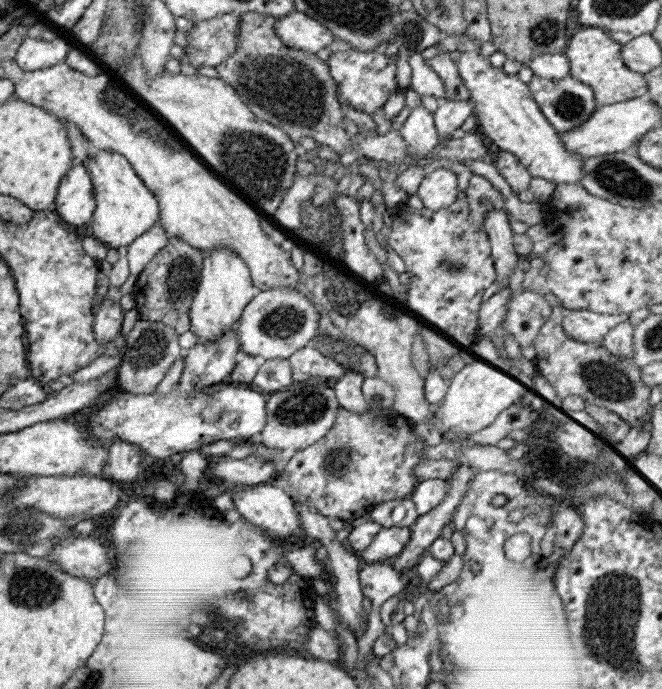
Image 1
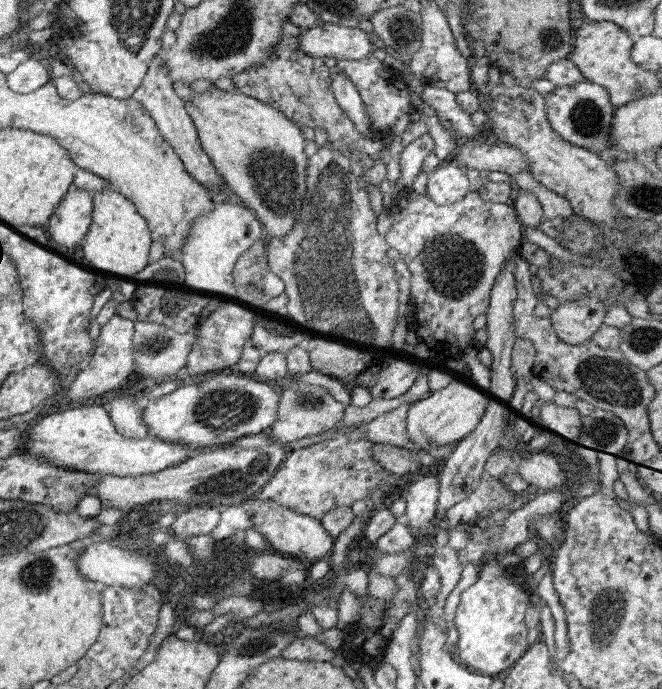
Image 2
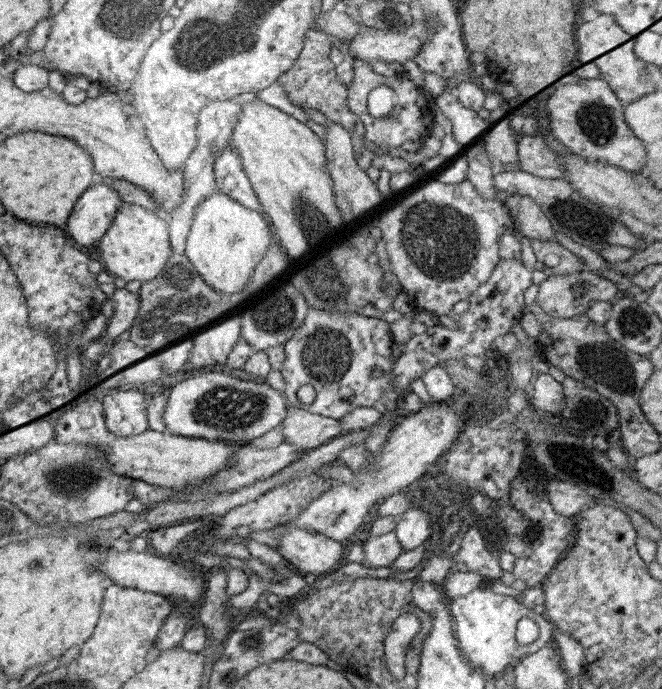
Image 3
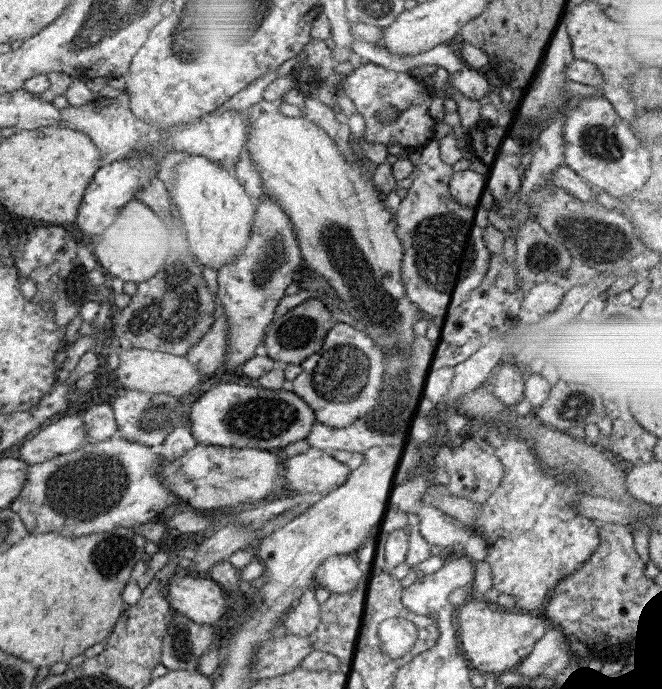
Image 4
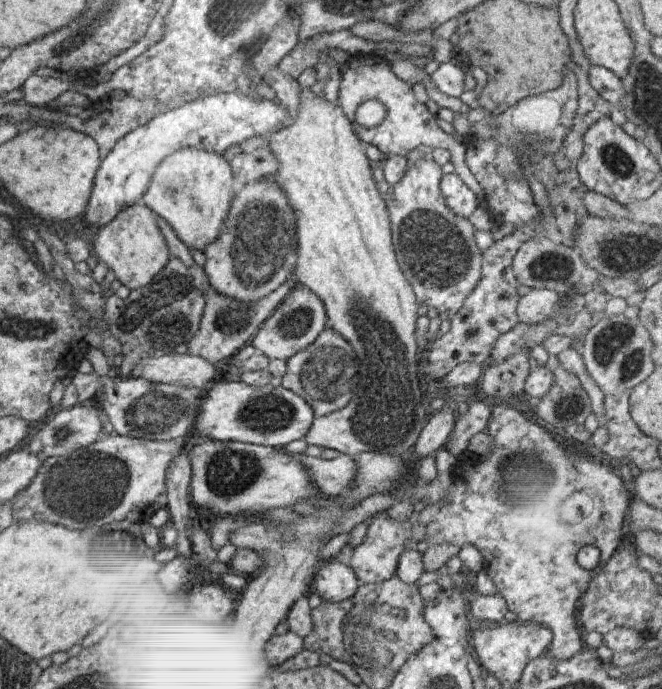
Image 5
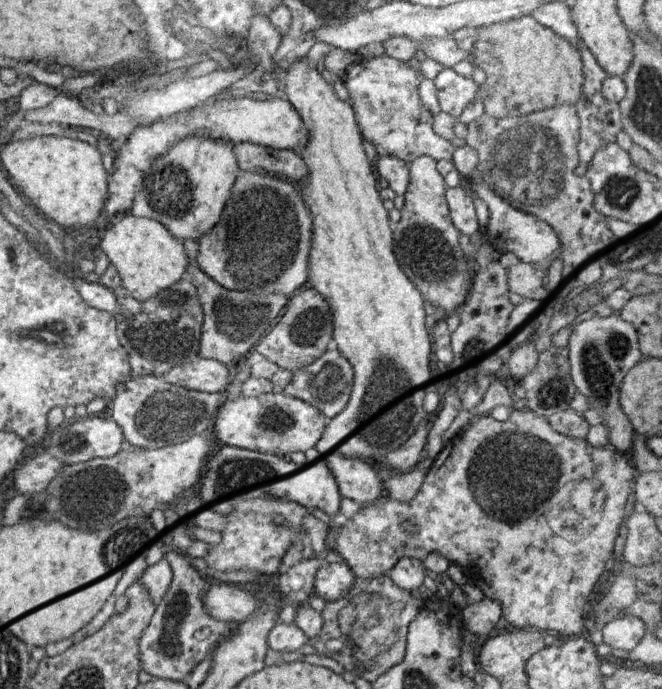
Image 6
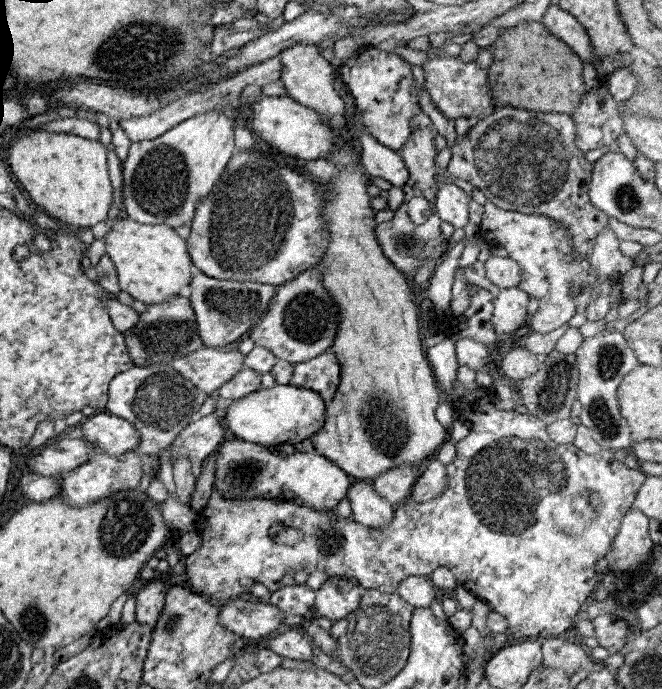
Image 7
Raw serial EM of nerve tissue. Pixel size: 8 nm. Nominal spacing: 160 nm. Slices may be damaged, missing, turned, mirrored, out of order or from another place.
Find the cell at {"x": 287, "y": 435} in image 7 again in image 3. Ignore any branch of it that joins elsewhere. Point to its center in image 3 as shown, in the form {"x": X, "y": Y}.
{"x": 219, "y": 408}

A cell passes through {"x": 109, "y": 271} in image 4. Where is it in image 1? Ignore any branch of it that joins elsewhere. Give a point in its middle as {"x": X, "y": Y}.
{"x": 123, "y": 210}

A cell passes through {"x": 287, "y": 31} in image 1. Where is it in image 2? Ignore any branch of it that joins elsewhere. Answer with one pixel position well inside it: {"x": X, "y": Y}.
{"x": 345, "y": 43}

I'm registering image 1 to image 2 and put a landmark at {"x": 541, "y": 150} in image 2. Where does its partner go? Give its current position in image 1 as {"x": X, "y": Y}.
{"x": 540, "y": 149}

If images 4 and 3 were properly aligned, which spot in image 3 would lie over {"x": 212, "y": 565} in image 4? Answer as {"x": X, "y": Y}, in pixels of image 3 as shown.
{"x": 200, "y": 556}

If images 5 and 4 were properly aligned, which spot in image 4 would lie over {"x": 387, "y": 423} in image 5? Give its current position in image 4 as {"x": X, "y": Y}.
{"x": 399, "y": 427}

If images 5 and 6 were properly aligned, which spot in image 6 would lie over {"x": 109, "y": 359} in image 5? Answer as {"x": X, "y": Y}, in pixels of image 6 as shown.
{"x": 113, "y": 365}

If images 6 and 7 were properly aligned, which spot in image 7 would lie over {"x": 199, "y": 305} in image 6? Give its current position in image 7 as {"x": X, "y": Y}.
{"x": 195, "y": 299}

